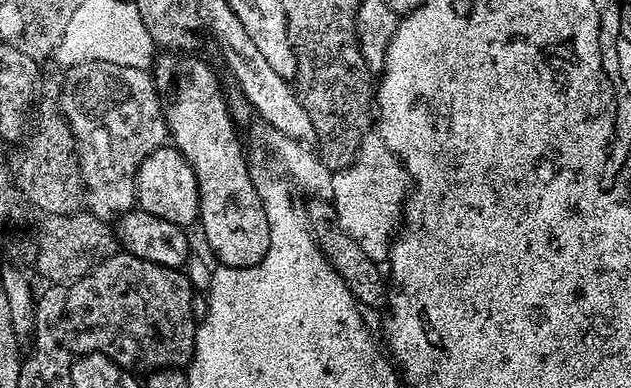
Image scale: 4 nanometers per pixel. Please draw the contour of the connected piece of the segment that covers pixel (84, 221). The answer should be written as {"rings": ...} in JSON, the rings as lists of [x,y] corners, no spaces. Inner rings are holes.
{"rings":[[[83,209],[70,215],[47,215],[35,239],[35,267],[48,284],[71,283],[89,273],[102,259],[116,254],[117,240],[112,224]]]}

